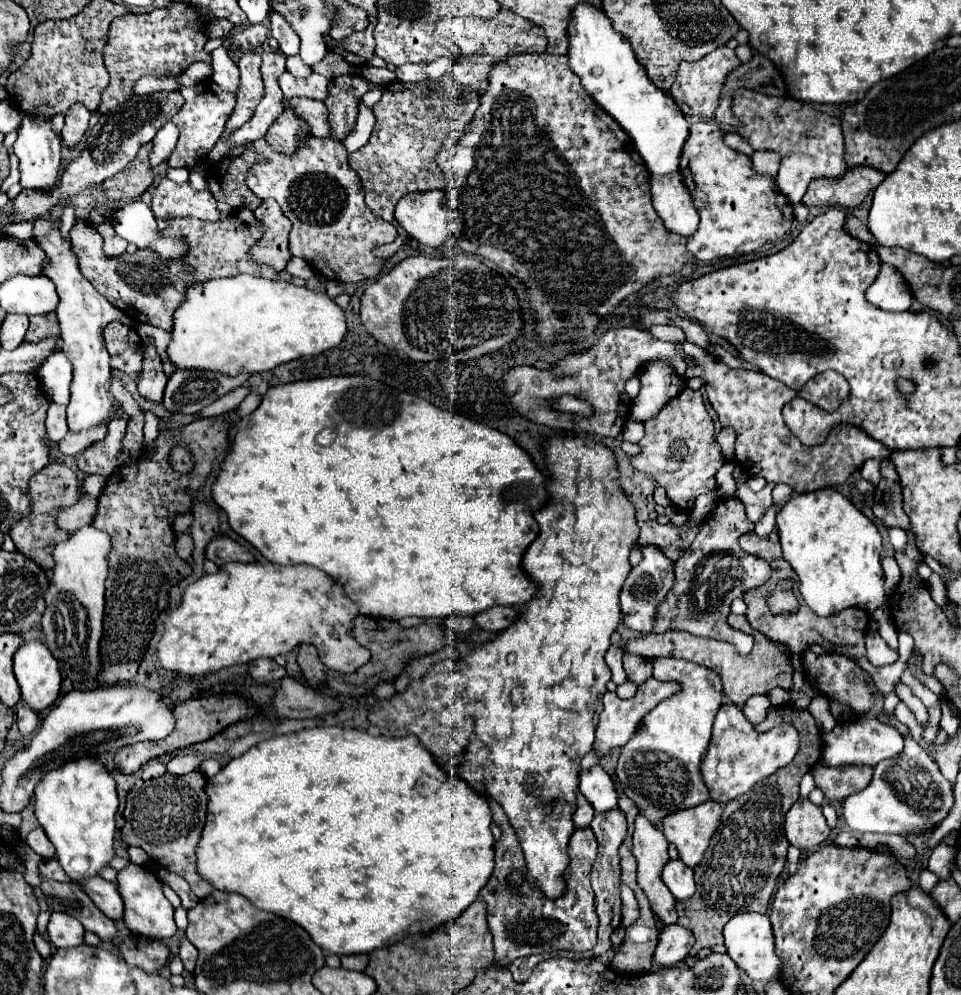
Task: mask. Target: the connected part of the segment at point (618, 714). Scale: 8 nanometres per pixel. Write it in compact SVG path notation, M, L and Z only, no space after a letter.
M648 678L642 686L638 686L638 692L636 692L630 700L620 700L620 698L616 696L616 692L606 692L604 698L602 698L604 710L602 710L602 714L600 714L600 722L598 722L598 728L596 728L596 742L594 742L594 746L592 746L594 754L596 754L598 758L602 758L602 756L606 756L612 748L624 746L624 744L632 738L632 734L636 732L636 728L638 728L638 724L642 722L642 718L644 718L656 704L660 704L664 698L672 696L676 690L678 690L678 684L674 684L674 682L660 682L660 680L656 680L656 678Z

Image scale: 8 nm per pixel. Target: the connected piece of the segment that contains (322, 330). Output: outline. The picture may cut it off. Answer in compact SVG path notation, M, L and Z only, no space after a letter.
M238 274L230 278L208 280L206 284L190 284L184 302L174 312L172 338L166 348L168 360L176 370L196 368L210 372L224 372L226 376L254 374L272 370L284 362L316 356L342 342L346 334L344 310L334 304L326 292L298 288L286 280L264 280L258 276Z

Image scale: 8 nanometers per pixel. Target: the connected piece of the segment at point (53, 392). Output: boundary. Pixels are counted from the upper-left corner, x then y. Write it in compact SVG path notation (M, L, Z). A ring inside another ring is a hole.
M50 354L46 362L38 368L38 378L44 386L44 392L48 398L56 404L66 406L70 402L70 384L72 384L72 364L70 360L62 354Z

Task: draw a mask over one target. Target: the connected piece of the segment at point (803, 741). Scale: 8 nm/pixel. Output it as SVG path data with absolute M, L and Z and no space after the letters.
M772 706L766 720L756 724L756 728L758 732L766 732L780 722L792 724L800 732L800 750L796 758L792 764L776 770L772 776L756 784L750 792L730 800L724 806L720 826L710 840L704 860L694 868L696 892L692 900L676 902L678 924L690 928L696 938L690 956L696 956L698 950L706 946L722 944L722 928L732 916L738 914L740 908L750 908L750 912L766 912L776 888L776 880L784 870L788 850L788 840L784 836L784 816L798 800L802 776L822 756L822 738L810 712L796 712L786 706Z

